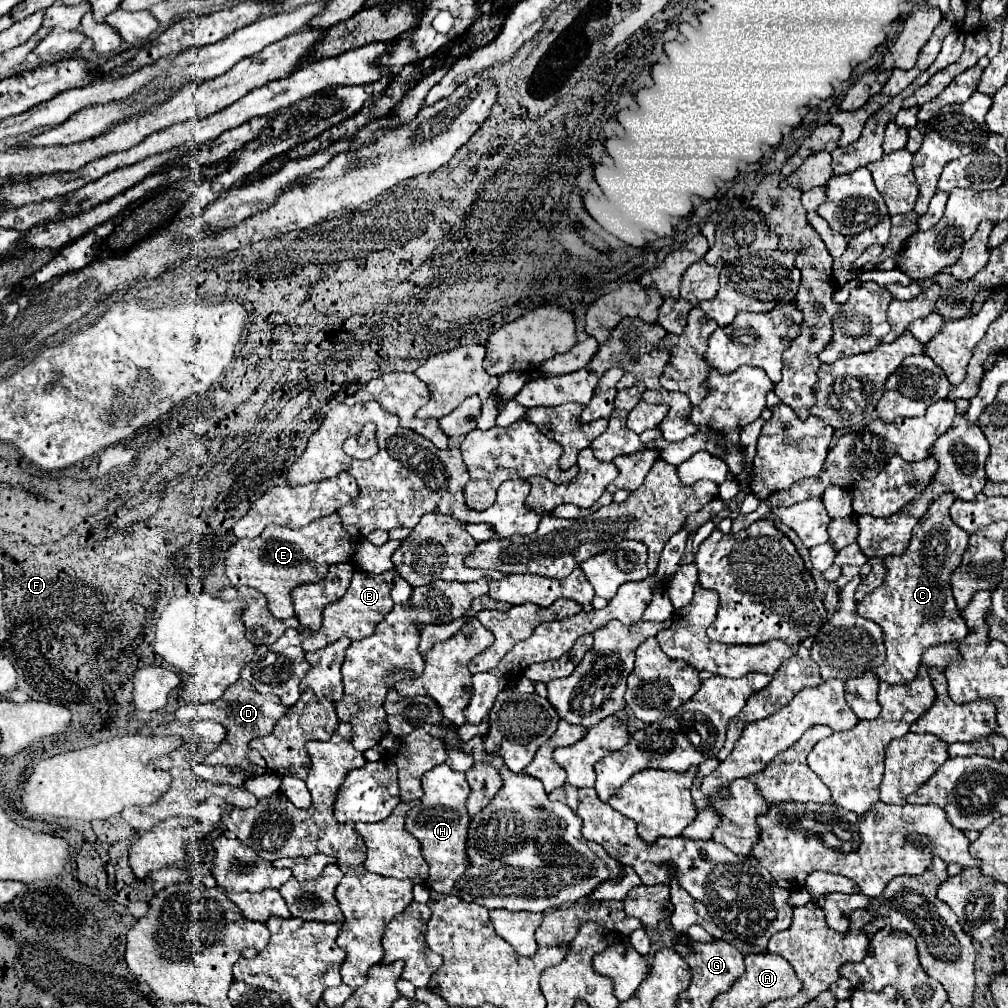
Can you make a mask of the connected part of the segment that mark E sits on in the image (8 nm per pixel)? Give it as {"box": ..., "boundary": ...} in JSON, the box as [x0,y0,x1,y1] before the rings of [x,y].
{"box":[226,514,356,618],"boundary":[[[330,514],[326,518],[320,518],[304,528],[298,530],[290,530],[290,528],[280,528],[280,526],[268,526],[264,528],[264,532],[254,538],[254,540],[238,540],[226,556],[226,576],[232,582],[234,588],[240,586],[250,586],[260,590],[266,598],[268,598],[268,608],[272,612],[274,618],[292,618],[294,616],[294,608],[292,608],[292,596],[290,592],[296,590],[300,584],[310,584],[316,580],[324,580],[324,576],[328,574],[328,568],[336,562],[350,562],[356,554],[356,542],[354,538],[344,530],[340,516],[338,514]]]}

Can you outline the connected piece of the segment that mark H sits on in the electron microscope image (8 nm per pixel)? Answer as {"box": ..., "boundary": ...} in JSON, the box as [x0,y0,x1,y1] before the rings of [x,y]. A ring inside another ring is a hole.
{"box":[406,764,470,894],"boundary":[[[440,764],[422,776],[424,796],[418,806],[414,806],[406,816],[406,830],[412,832],[422,844],[424,860],[430,866],[428,886],[436,892],[450,894],[454,890],[456,880],[468,870],[468,852],[466,852],[466,836],[470,814],[466,810],[466,800],[470,796],[470,786],[462,772],[448,768],[448,764]]]}

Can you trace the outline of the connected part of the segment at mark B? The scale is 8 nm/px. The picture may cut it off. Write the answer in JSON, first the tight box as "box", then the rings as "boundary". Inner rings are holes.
{"box":[304,570,396,652],"boundary":[[[356,570],[352,576],[352,582],[344,594],[344,598],[340,598],[338,602],[330,604],[324,610],[324,622],[320,626],[320,630],[316,630],[306,642],[304,642],[304,650],[306,652],[316,652],[318,648],[326,648],[328,644],[340,640],[340,638],[350,638],[350,640],[362,640],[366,636],[370,636],[376,628],[376,624],[380,624],[380,620],[384,620],[384,616],[392,610],[392,578],[396,576],[396,570],[390,572],[382,572],[382,574],[370,574],[364,570]]]}

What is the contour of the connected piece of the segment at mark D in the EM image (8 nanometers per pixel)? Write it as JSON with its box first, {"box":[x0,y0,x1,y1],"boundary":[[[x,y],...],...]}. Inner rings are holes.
{"box":[190,680,288,776],"boundary":[[[238,680],[236,684],[228,686],[216,702],[190,704],[190,706],[196,706],[196,720],[214,720],[214,722],[220,722],[228,730],[226,740],[220,744],[220,748],[216,752],[212,752],[210,756],[206,756],[206,760],[204,760],[206,764],[210,764],[210,766],[236,766],[236,768],[242,768],[250,776],[264,773],[267,768],[266,762],[262,756],[256,755],[254,750],[250,750],[248,744],[252,738],[268,736],[272,732],[272,728],[276,726],[276,720],[280,720],[280,716],[288,714],[288,708],[284,704],[280,704],[278,696],[260,694],[244,680]]]}

